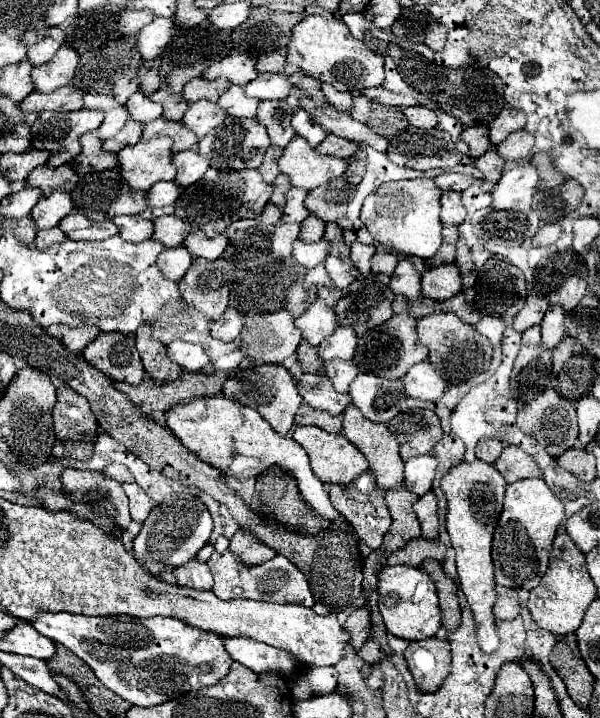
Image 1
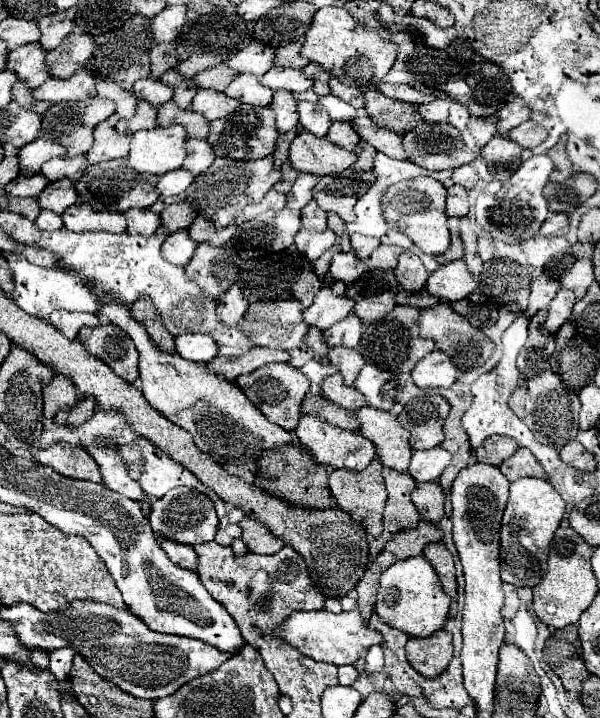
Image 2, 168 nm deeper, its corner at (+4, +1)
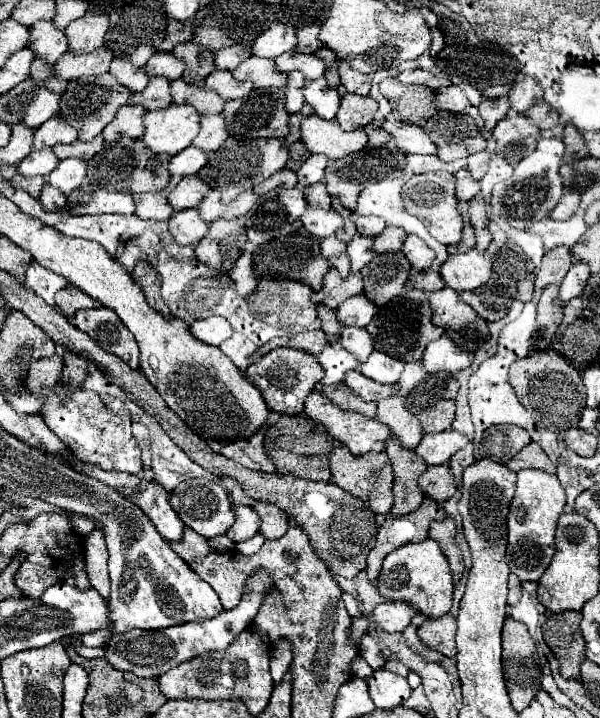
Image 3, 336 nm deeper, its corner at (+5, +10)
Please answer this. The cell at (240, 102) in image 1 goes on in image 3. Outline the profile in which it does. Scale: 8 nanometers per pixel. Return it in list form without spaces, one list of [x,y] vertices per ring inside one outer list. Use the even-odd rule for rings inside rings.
[[[251,56],[233,70],[233,78],[249,80],[257,88],[283,88],[287,82],[287,74],[275,70],[275,62],[269,58]]]

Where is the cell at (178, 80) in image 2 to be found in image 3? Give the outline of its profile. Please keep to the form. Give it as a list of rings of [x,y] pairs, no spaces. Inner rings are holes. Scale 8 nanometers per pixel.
[[[193,42],[175,46],[173,56],[181,58],[181,62],[185,62],[183,80],[189,82],[189,84],[201,84],[215,70],[211,50],[207,50],[203,46],[197,46]]]

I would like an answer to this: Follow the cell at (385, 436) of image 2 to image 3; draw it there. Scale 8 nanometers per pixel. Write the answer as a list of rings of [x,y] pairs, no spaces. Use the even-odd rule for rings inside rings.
[[[395,394],[389,398],[383,398],[377,402],[377,414],[375,418],[381,424],[387,424],[391,434],[401,442],[401,446],[407,450],[415,450],[417,444],[423,438],[423,430],[419,420],[407,412],[405,404],[403,404],[403,396]]]

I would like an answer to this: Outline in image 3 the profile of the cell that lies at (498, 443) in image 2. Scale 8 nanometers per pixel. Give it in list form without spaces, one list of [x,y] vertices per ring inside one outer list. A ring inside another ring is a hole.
[[[491,426],[483,432],[481,456],[507,464],[529,442],[529,434],[519,426]]]

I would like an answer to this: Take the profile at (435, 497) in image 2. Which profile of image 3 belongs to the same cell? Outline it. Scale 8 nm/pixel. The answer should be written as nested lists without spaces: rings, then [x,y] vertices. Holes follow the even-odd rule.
[[[447,464],[429,466],[419,478],[419,486],[421,486],[423,494],[435,502],[445,502],[447,498],[451,498],[455,494],[453,474]]]

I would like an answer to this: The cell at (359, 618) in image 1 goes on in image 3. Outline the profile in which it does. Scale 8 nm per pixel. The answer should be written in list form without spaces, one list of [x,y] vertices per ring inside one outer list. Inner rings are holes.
[[[425,498],[423,504],[407,516],[391,518],[391,514],[387,514],[385,524],[377,532],[377,542],[375,542],[373,550],[367,556],[367,568],[365,568],[367,580],[371,584],[375,584],[379,576],[379,570],[381,570],[383,558],[389,552],[397,550],[399,546],[403,546],[403,544],[425,540],[429,524],[433,520],[441,520],[441,518],[445,518],[443,506],[429,500],[429,498]]]

